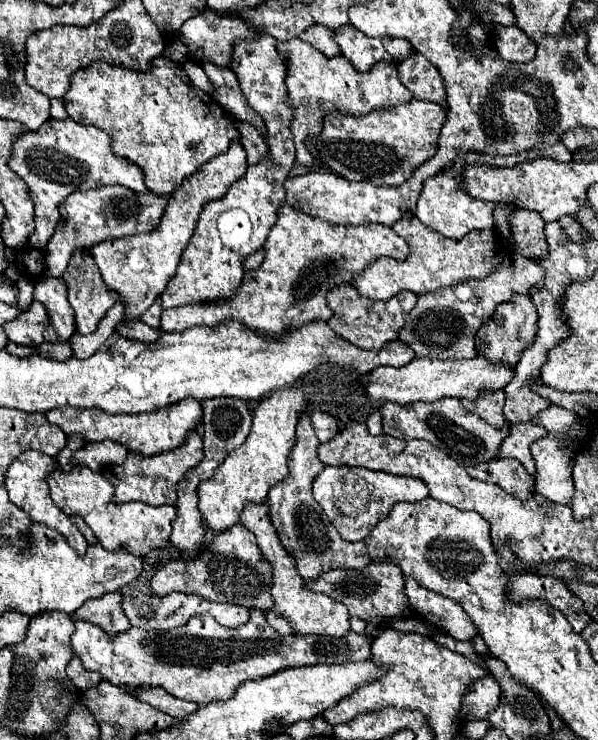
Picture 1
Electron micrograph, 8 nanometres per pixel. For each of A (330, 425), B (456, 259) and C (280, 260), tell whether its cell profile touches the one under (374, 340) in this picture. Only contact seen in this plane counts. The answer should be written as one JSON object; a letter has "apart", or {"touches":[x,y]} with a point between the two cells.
{"A":"apart","B":{"touches":[384,299]},"C":{"touches":[327,298]}}

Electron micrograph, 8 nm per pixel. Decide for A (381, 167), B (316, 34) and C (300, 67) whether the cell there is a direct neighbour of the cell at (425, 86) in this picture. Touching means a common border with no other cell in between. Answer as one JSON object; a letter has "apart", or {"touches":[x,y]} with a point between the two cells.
{"A":{"touches":[430,101]},"B":"apart","C":{"touches":[403,82]}}

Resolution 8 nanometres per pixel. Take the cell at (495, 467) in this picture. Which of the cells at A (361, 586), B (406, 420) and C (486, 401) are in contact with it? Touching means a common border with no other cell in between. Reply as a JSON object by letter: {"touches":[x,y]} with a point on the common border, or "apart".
{"A":"apart","B":{"touches":[481,462]},"C":"apart"}

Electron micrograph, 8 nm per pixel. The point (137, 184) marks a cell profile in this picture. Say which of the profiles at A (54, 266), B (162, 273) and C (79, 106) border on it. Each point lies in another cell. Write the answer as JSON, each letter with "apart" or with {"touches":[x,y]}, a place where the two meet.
{"A":{"touches":[96,188]},"B":"apart","C":{"touches":[111,150]}}

